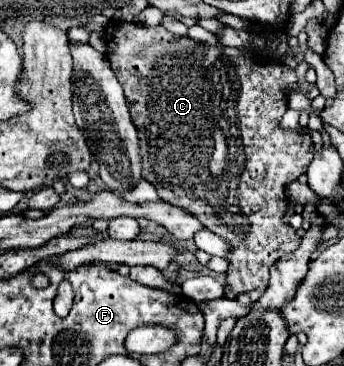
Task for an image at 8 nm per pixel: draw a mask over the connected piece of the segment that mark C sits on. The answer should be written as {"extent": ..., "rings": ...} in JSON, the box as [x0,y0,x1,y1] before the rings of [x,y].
{"extent":[105,21,313,299],"rings":[[[109,21],[105,27],[105,37],[107,37],[107,59],[113,65],[113,73],[119,79],[125,99],[129,103],[129,113],[133,119],[133,125],[137,127],[139,135],[139,153],[141,153],[141,175],[145,181],[149,181],[155,189],[157,195],[177,207],[187,209],[191,215],[195,215],[207,229],[217,233],[219,237],[225,237],[225,241],[233,247],[231,255],[227,255],[227,285],[225,285],[225,297],[227,299],[237,299],[239,293],[253,291],[253,289],[265,289],[269,285],[269,267],[283,257],[285,253],[291,253],[299,247],[299,235],[295,233],[293,227],[285,223],[285,213],[289,209],[289,199],[287,199],[287,185],[295,181],[299,175],[303,175],[309,167],[309,161],[313,159],[313,145],[311,135],[308,133],[298,133],[281,129],[279,121],[285,115],[287,107],[287,91],[291,85],[297,83],[297,73],[295,69],[277,63],[277,59],[267,59],[267,57],[247,57],[243,55],[241,49],[231,49],[231,47],[215,47],[215,45],[205,45],[199,41],[193,41],[191,37],[179,37],[169,33],[165,27],[147,27],[139,23],[127,23],[127,21]]]}

